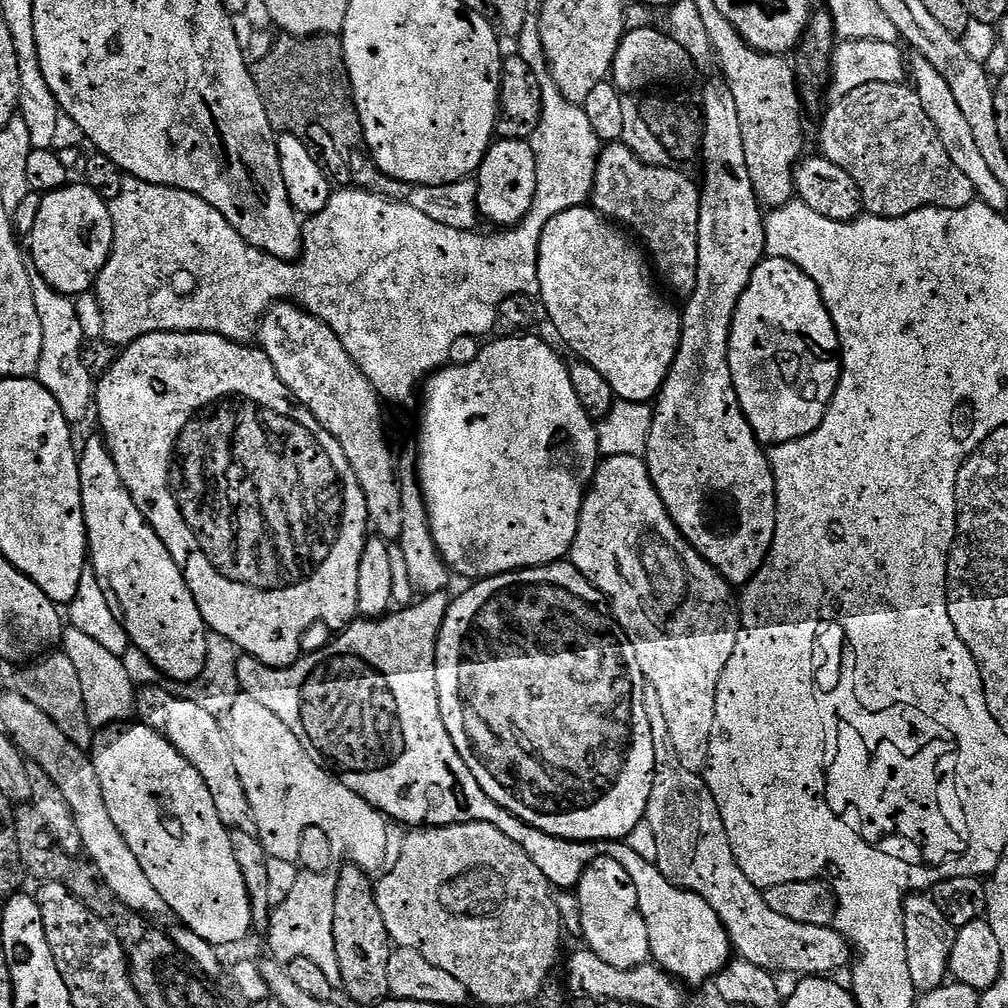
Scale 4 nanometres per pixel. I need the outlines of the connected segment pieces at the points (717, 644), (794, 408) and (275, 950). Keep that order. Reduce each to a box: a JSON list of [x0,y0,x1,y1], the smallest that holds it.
[[570,454,742,774],[728,300,840,446],[268,872,344,992]]

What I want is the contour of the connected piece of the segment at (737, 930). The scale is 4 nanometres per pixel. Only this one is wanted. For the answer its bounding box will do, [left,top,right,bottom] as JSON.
[696,852,854,978]

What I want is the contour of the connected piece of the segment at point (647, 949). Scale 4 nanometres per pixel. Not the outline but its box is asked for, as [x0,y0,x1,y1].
[576,857,652,973]

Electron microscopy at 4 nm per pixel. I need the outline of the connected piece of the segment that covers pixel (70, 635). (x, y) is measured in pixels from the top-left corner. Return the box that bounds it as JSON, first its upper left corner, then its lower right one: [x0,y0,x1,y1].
[62,626,138,729]

